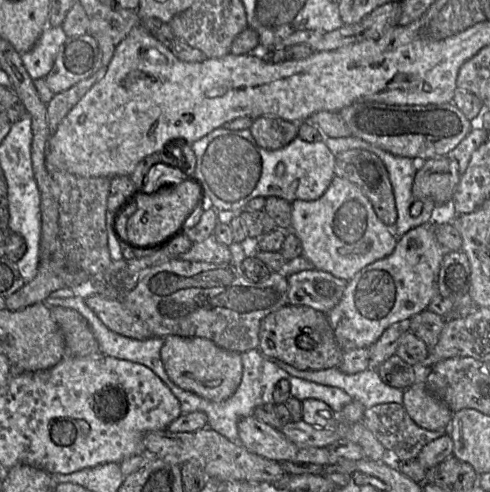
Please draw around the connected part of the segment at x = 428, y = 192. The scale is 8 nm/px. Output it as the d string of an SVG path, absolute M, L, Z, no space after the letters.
M453 156L426 159L415 173L413 194L417 199L430 199L435 204L446 203L452 200L460 176Z

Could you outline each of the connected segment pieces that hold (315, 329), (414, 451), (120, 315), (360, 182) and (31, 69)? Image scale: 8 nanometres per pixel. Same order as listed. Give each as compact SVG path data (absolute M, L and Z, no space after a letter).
M288 304L268 314L259 329L258 350L264 356L279 359L298 370L336 368L344 351L338 346L326 314L309 306Z
M397 403L366 408L363 423L399 460L415 460L427 443L448 433L448 429L431 431L418 426L404 406Z
M92 294L85 299L86 305L112 331L123 336L144 340L152 337L147 325L121 301Z
M363 149L341 152L336 155L334 174L357 185L384 224L396 222L397 209L389 174L378 156Z
M47 25L32 49L20 55L32 80L45 78L49 74L60 47L67 38L61 26Z

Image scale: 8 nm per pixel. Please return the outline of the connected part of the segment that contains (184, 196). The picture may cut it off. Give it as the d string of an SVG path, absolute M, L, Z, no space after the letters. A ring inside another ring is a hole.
M183 181L167 185L168 187L163 191L155 191L154 189L150 193L133 195L128 204L130 203L130 207L136 205L136 210L127 220L126 239L139 244L159 241L176 230L187 213L194 208L198 197L198 188L194 183Z

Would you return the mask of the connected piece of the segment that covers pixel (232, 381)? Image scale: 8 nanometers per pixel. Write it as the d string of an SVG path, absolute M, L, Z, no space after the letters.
M165 336L160 357L169 379L175 385L213 402L221 402L232 396L242 380L241 354L223 349L206 338Z

